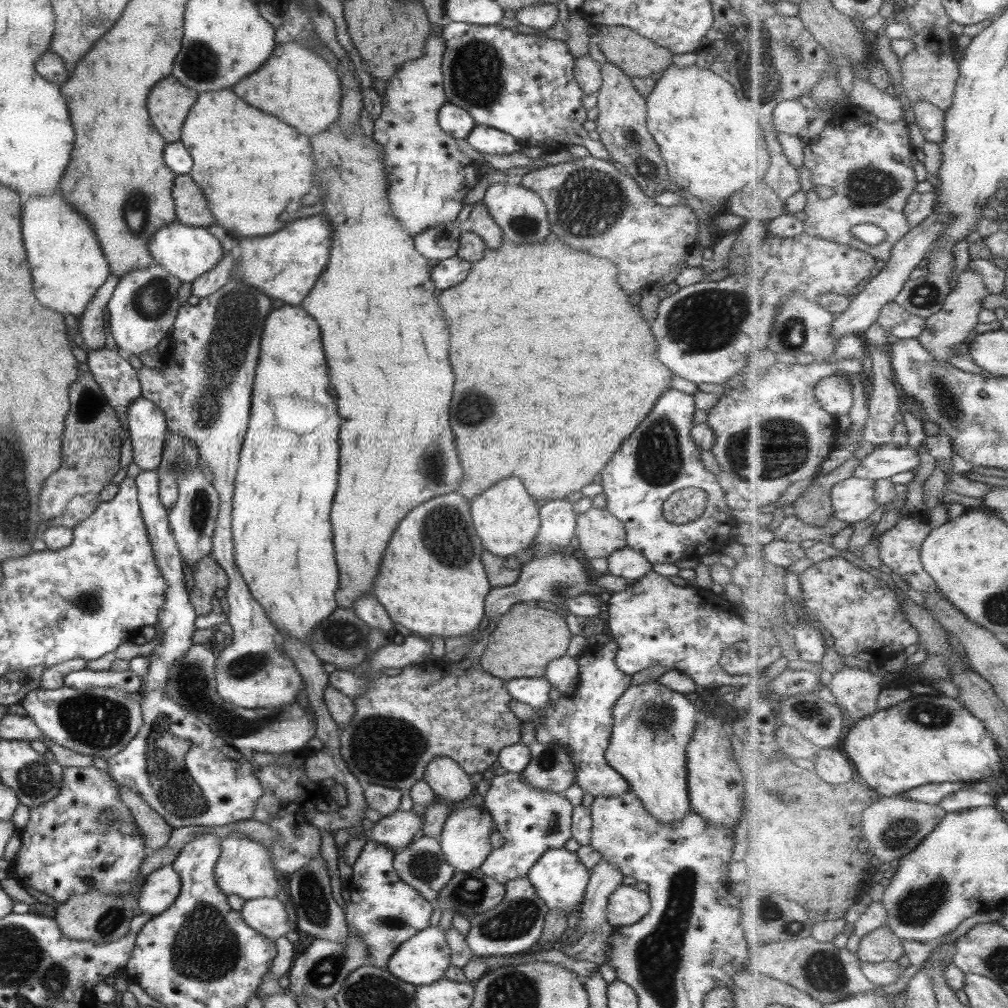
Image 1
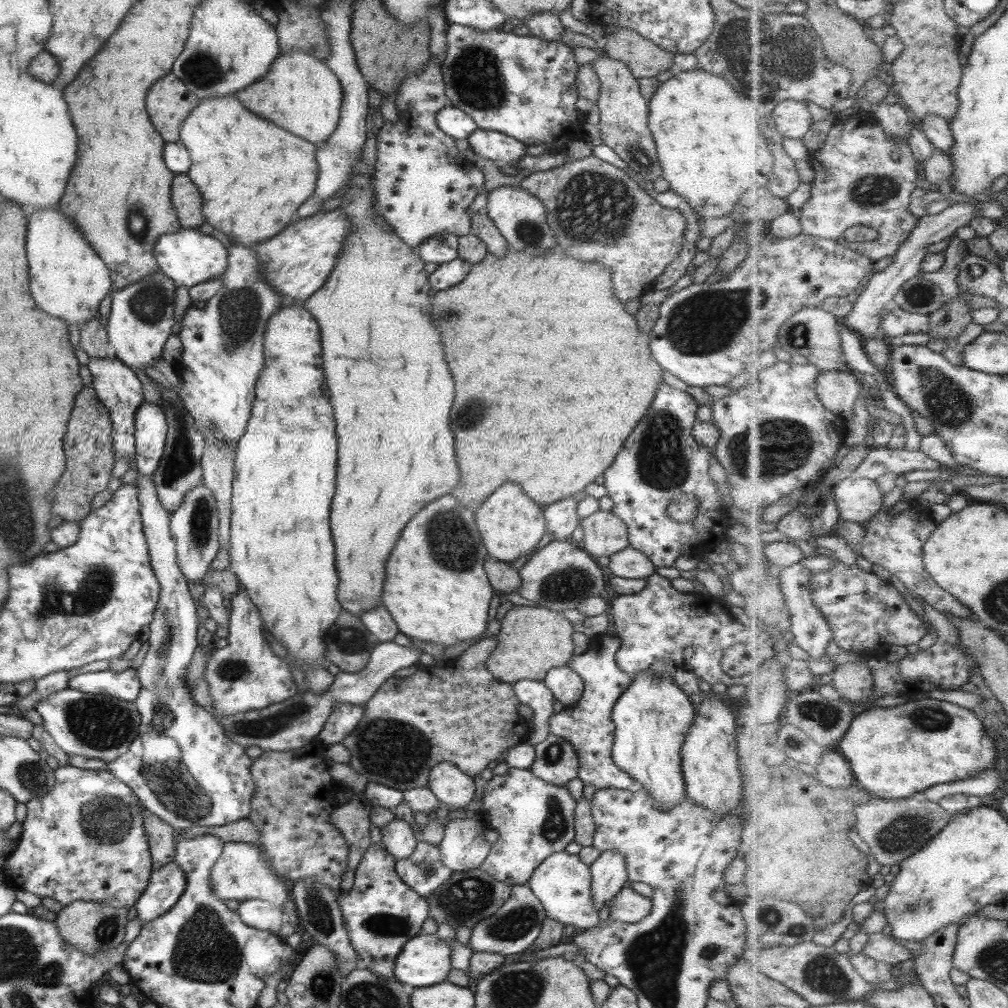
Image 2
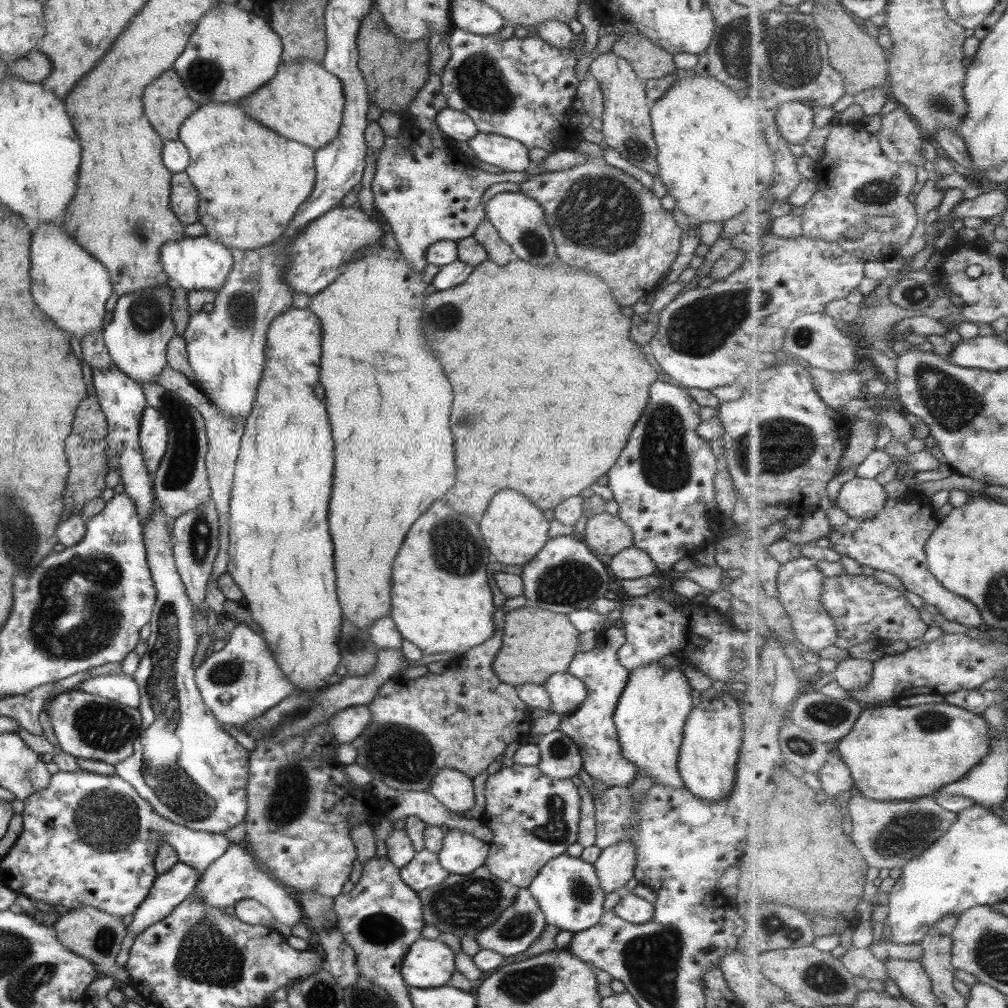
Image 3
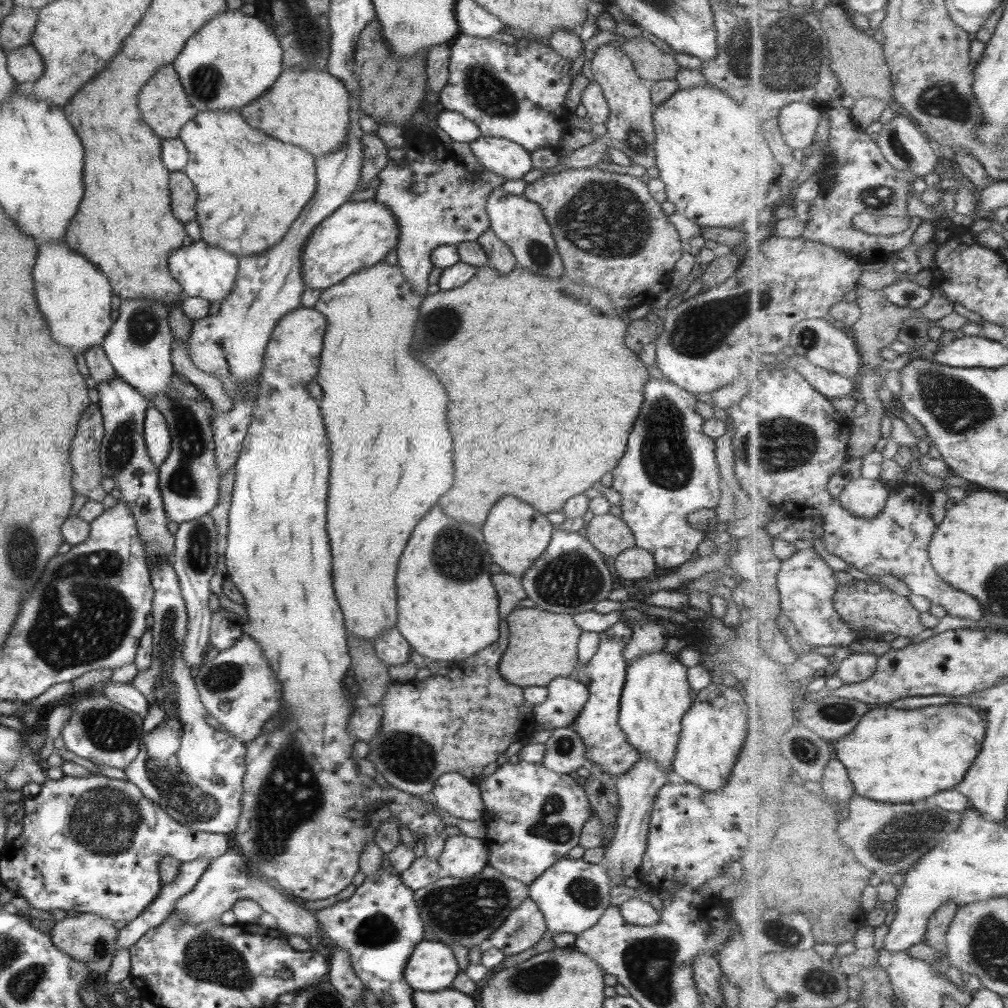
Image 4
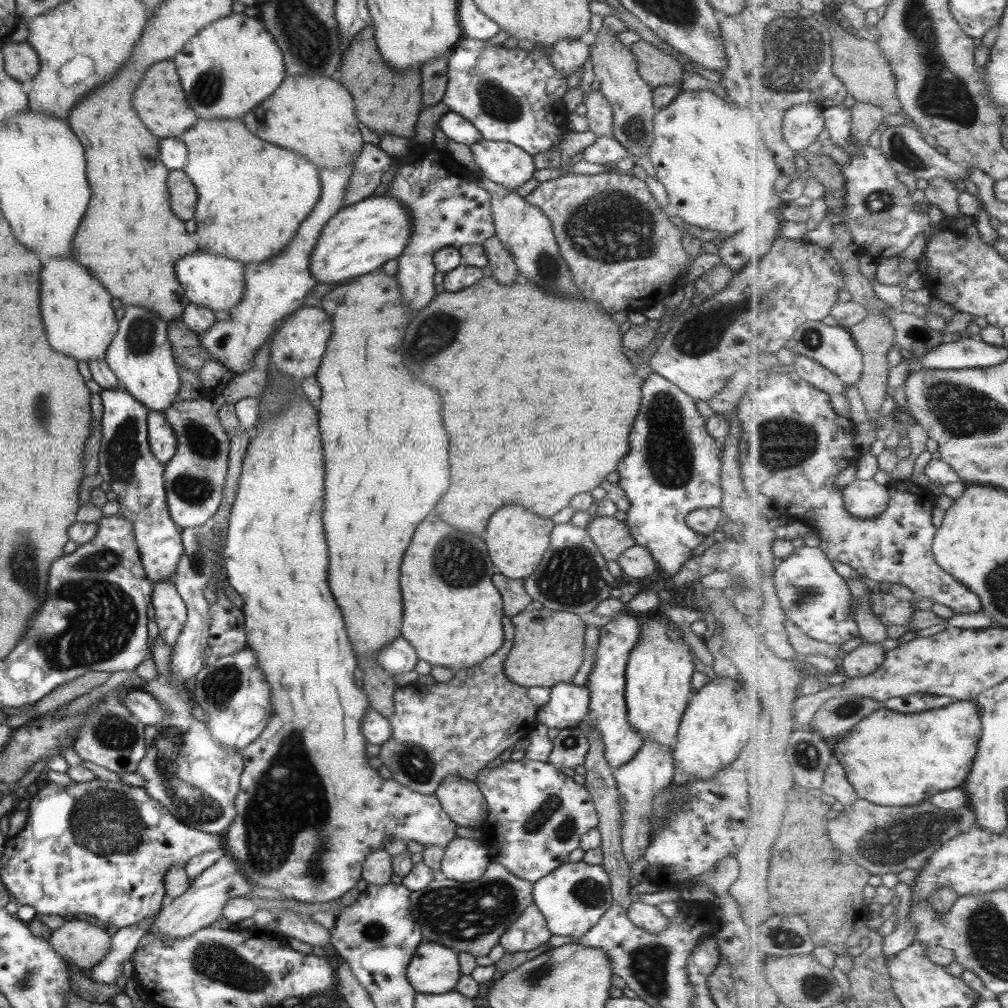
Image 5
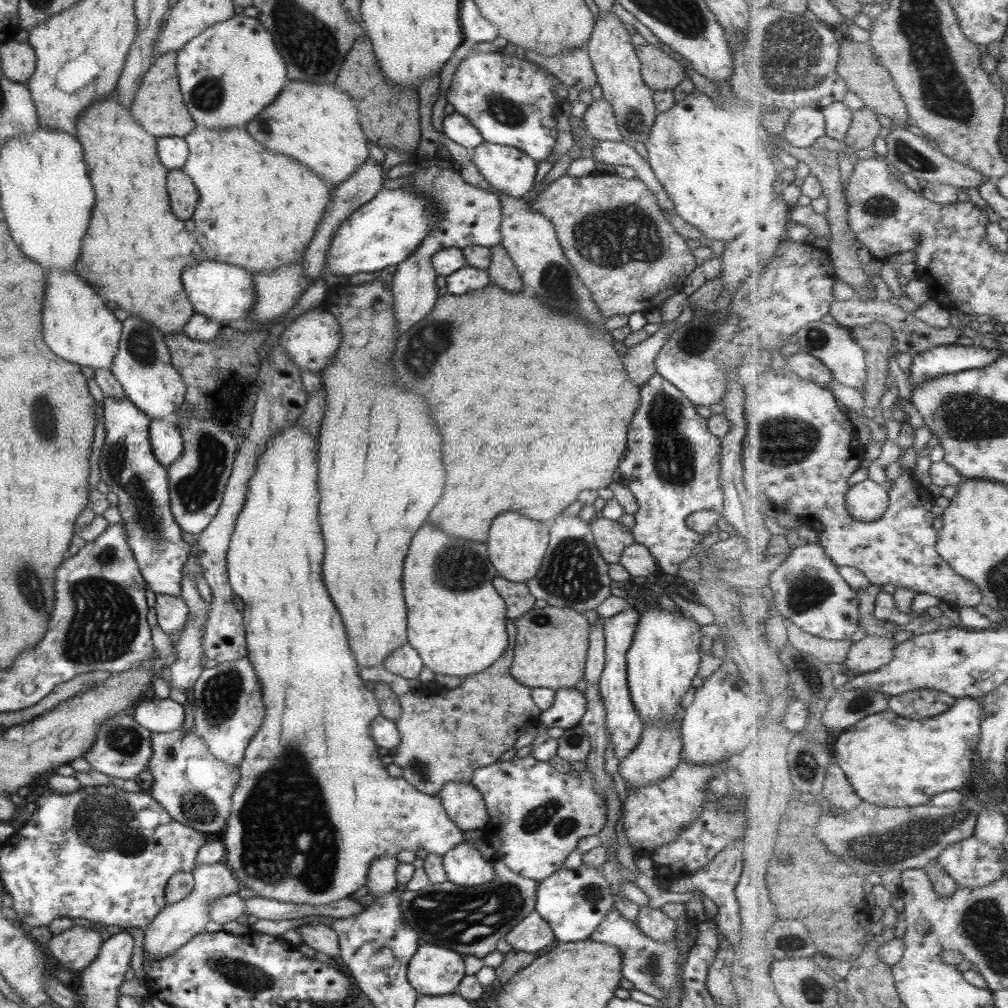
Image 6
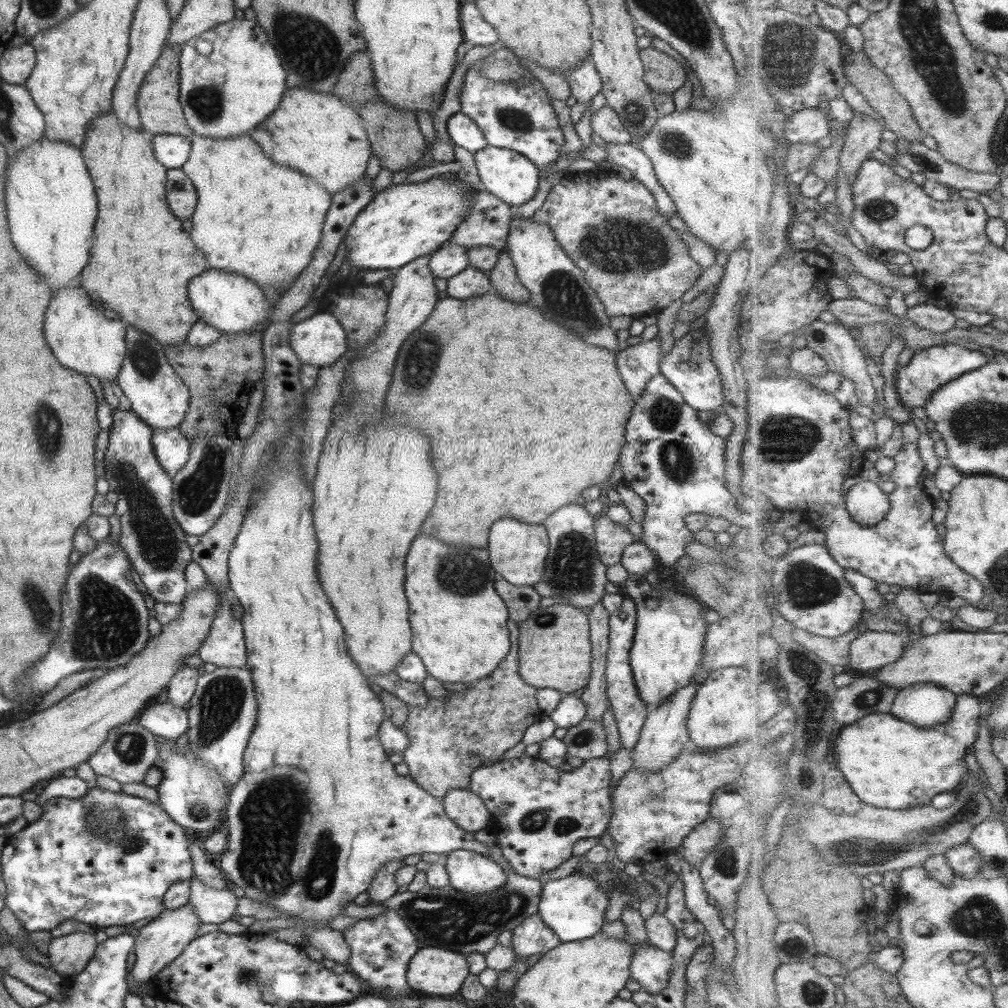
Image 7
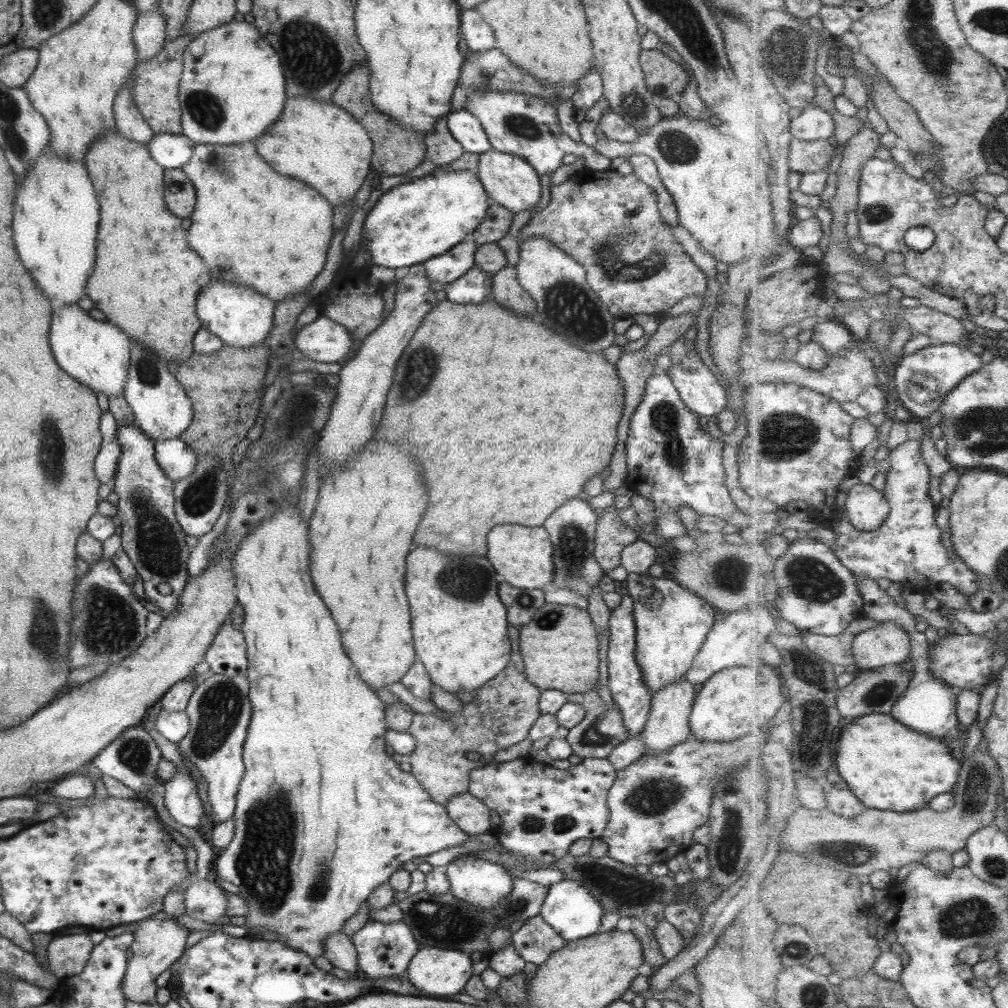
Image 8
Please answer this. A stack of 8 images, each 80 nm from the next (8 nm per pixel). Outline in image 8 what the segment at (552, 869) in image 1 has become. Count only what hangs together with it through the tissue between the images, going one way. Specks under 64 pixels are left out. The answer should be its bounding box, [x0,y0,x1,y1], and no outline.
[538,879,604,941]

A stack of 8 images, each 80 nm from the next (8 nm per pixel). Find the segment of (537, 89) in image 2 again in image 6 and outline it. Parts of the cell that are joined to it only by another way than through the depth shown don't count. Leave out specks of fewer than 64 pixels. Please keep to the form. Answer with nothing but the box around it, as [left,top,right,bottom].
[445,48,560,162]

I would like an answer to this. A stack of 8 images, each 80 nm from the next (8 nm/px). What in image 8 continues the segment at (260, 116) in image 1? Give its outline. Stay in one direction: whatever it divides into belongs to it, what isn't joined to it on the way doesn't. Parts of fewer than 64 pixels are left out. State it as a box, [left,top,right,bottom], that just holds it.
[180,141,333,303]

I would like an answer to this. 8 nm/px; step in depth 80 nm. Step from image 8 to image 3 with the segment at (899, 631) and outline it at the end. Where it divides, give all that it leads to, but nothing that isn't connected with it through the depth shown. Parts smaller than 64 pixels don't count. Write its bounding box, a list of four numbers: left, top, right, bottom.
[833,658,874,691]

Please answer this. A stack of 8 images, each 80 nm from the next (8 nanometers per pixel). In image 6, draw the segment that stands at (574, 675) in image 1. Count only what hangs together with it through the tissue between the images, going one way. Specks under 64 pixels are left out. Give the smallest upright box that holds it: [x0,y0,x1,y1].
[539,687,586,729]

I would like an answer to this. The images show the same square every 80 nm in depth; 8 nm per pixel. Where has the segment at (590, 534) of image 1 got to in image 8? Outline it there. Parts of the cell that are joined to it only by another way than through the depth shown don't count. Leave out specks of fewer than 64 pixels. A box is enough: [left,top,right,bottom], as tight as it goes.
[594,509,637,574]

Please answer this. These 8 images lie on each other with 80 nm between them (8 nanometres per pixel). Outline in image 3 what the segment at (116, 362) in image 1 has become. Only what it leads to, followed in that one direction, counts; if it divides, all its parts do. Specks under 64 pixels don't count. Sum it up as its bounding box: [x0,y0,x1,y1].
[91,364,153,526]

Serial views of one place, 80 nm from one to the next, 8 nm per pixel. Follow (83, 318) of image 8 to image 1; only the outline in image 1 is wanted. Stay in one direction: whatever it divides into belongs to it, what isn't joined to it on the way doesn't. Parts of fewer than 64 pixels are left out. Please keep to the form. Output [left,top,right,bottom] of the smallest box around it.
[21,191,110,318]

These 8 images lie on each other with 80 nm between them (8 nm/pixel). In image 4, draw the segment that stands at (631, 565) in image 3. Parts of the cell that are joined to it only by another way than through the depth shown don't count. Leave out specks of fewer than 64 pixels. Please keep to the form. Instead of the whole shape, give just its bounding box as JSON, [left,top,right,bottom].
[613,547,656,581]

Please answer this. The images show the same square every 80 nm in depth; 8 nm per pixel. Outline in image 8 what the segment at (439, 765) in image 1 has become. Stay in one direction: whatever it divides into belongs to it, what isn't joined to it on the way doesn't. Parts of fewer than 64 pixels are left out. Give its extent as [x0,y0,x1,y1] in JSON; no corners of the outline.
[444,792,491,837]

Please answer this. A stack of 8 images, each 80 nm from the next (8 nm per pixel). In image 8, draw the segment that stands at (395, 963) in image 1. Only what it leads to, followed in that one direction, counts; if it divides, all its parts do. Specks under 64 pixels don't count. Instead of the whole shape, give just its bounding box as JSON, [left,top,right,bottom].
[405,947,473,998]

